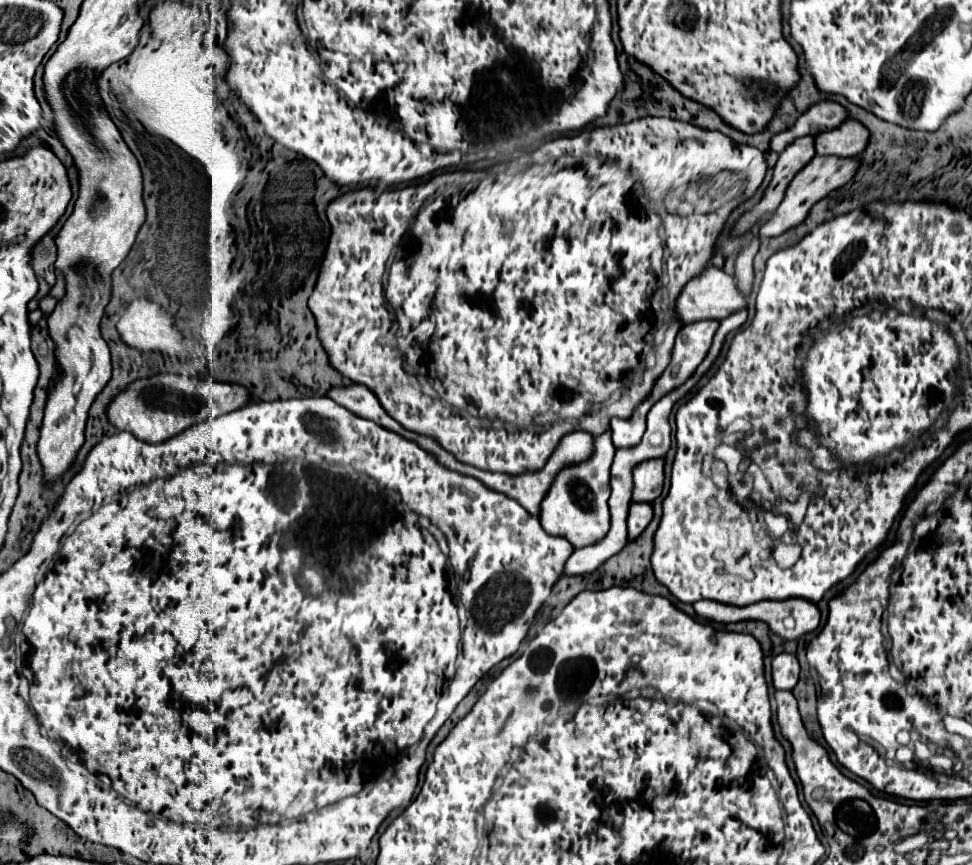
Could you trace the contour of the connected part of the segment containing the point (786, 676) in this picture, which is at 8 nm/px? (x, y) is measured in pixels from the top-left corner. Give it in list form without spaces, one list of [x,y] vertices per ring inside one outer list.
[[[781,653],[781,655],[773,657],[771,679],[773,679],[775,689],[793,689],[799,679],[797,657],[791,653]]]

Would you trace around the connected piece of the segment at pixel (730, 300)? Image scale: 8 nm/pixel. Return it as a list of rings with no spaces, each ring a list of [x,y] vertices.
[[[707,267],[703,273],[687,281],[683,291],[679,293],[675,303],[675,317],[681,323],[691,323],[701,319],[723,319],[727,317],[727,313],[733,313],[735,309],[739,309],[739,305],[745,305],[745,297],[735,289],[733,277],[723,273],[717,267]]]

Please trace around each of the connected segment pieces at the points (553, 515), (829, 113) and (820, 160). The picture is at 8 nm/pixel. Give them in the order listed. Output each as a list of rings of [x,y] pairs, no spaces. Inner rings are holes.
[[[611,431],[593,437],[593,455],[581,463],[565,465],[553,479],[547,495],[541,501],[541,525],[551,535],[565,537],[573,547],[591,545],[609,529],[609,467],[615,455]]]
[[[821,101],[813,107],[809,107],[791,127],[775,133],[769,141],[769,149],[775,153],[781,153],[783,145],[789,145],[795,137],[831,131],[831,129],[839,127],[843,123],[843,119],[847,119],[847,111],[841,105],[837,105],[833,101]]]
[[[813,157],[793,179],[791,183],[787,185],[785,189],[785,197],[781,201],[781,205],[767,217],[767,221],[759,227],[759,235],[761,237],[777,237],[781,235],[783,231],[799,225],[805,215],[809,213],[809,209],[813,207],[813,203],[817,203],[819,199],[823,199],[829,191],[837,189],[837,187],[843,187],[853,175],[855,175],[855,169],[857,169],[857,159],[853,157]]]

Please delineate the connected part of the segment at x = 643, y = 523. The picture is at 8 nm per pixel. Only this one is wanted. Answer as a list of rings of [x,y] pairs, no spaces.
[[[631,503],[629,517],[627,517],[627,529],[629,529],[629,541],[635,541],[643,529],[649,525],[653,517],[653,509],[649,503]]]

